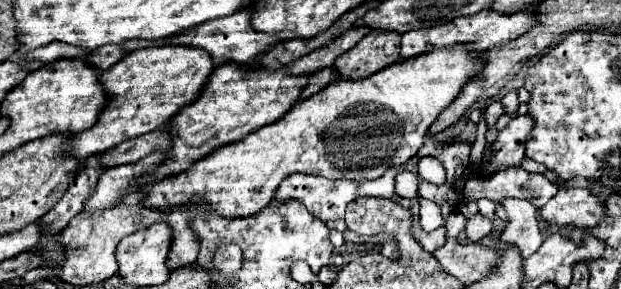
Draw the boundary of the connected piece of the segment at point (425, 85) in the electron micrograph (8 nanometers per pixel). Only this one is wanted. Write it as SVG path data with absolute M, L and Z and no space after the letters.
M460 44L448 46L448 50L432 50L432 54L422 54L422 58L408 58L408 62L398 60L394 66L386 66L384 70L378 70L376 74L370 74L360 82L332 82L324 86L318 94L312 94L306 100L298 100L278 122L262 126L260 130L248 134L238 142L220 146L212 154L194 162L188 170L152 184L148 188L144 204L160 210L174 208L172 216L168 218L168 224L172 226L172 250L168 254L166 266L170 270L176 270L180 266L192 266L196 262L198 238L188 226L188 214L184 214L184 206L190 200L200 200L212 206L212 210L216 210L224 218L252 216L270 204L280 182L292 172L348 180L380 178L388 168L398 168L406 164L418 152L432 122L456 100L460 88L476 78L480 70L484 70L482 52L472 50L472 46Z

